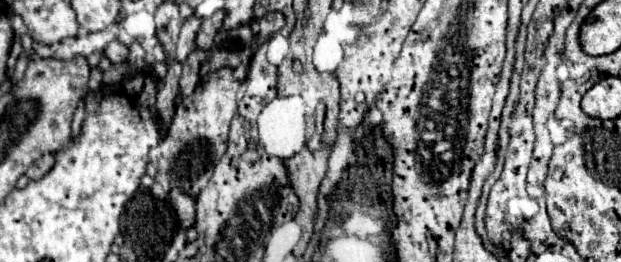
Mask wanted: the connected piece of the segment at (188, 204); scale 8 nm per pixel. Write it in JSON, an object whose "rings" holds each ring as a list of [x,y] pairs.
{"rings":[[[172,190],[168,194],[168,200],[172,202],[174,210],[178,212],[178,216],[182,220],[182,228],[186,230],[186,228],[194,226],[194,200],[188,194],[184,194],[182,190]]]}

